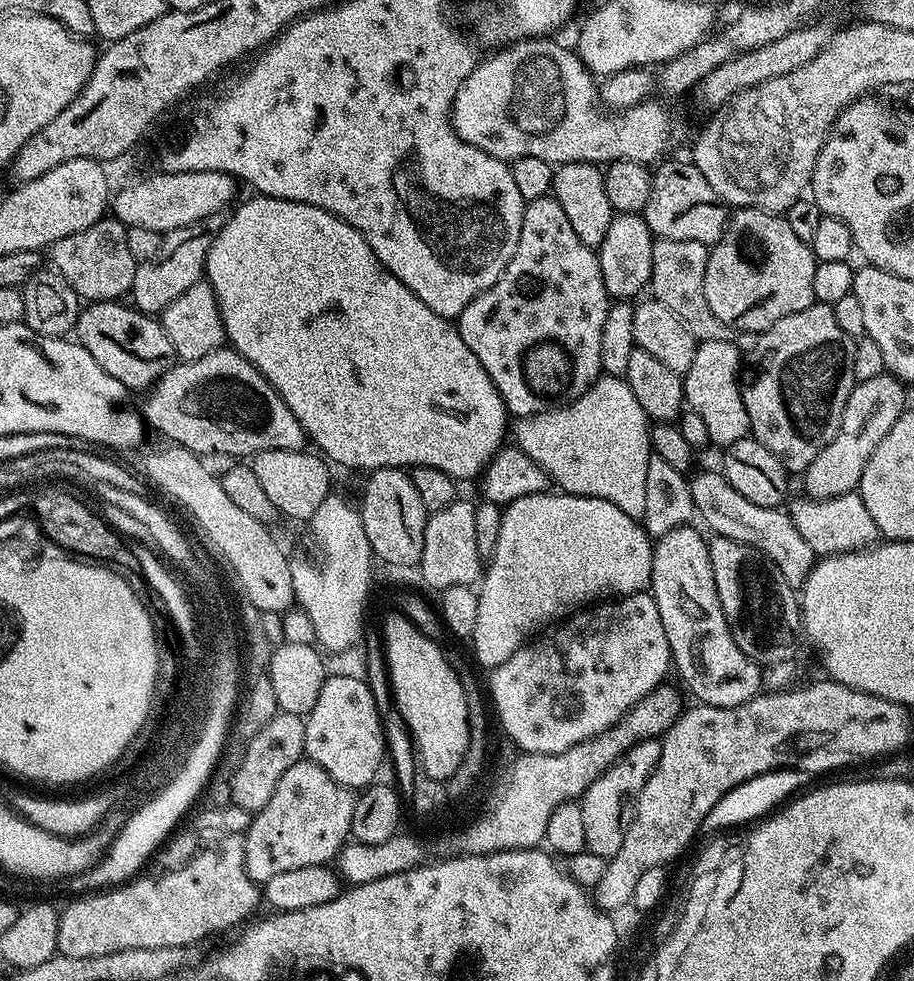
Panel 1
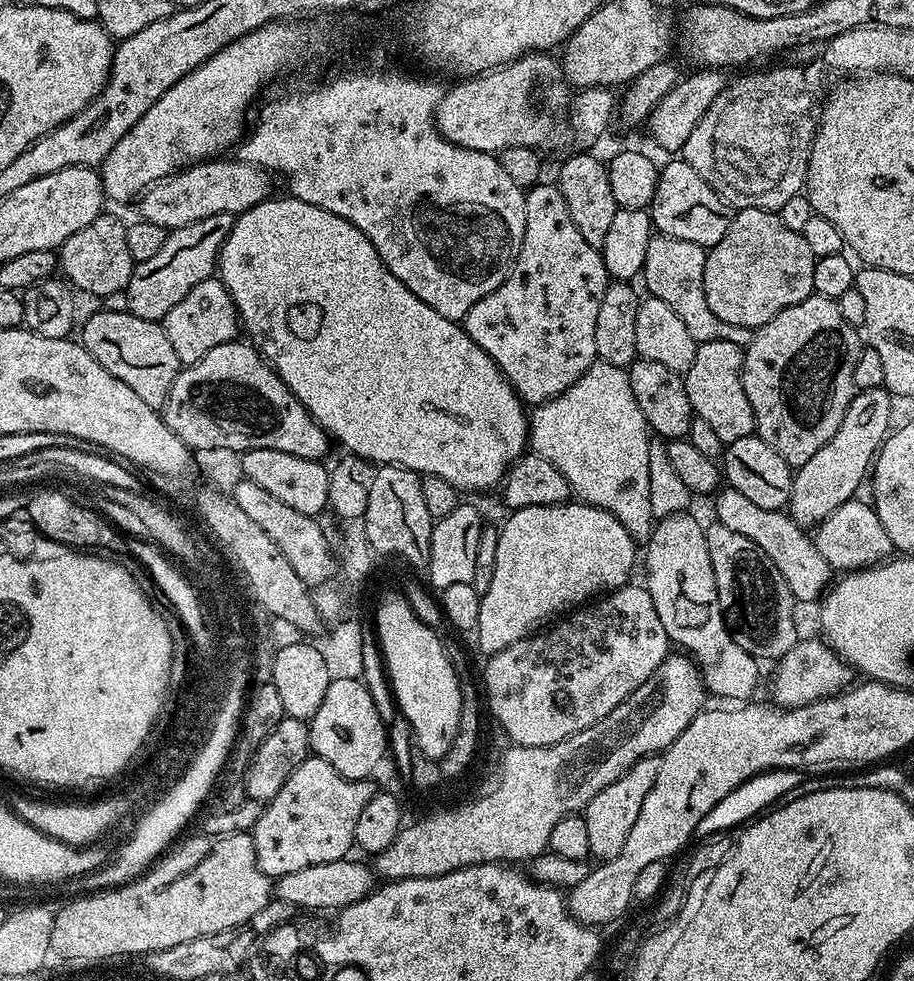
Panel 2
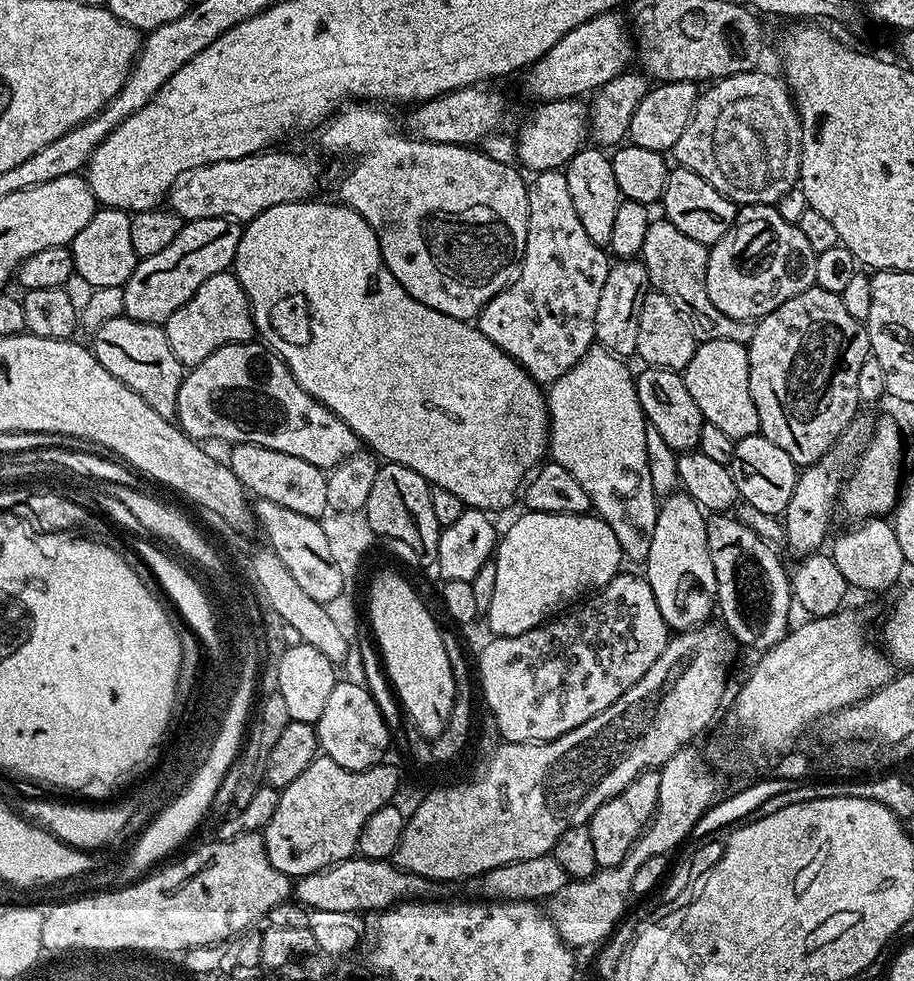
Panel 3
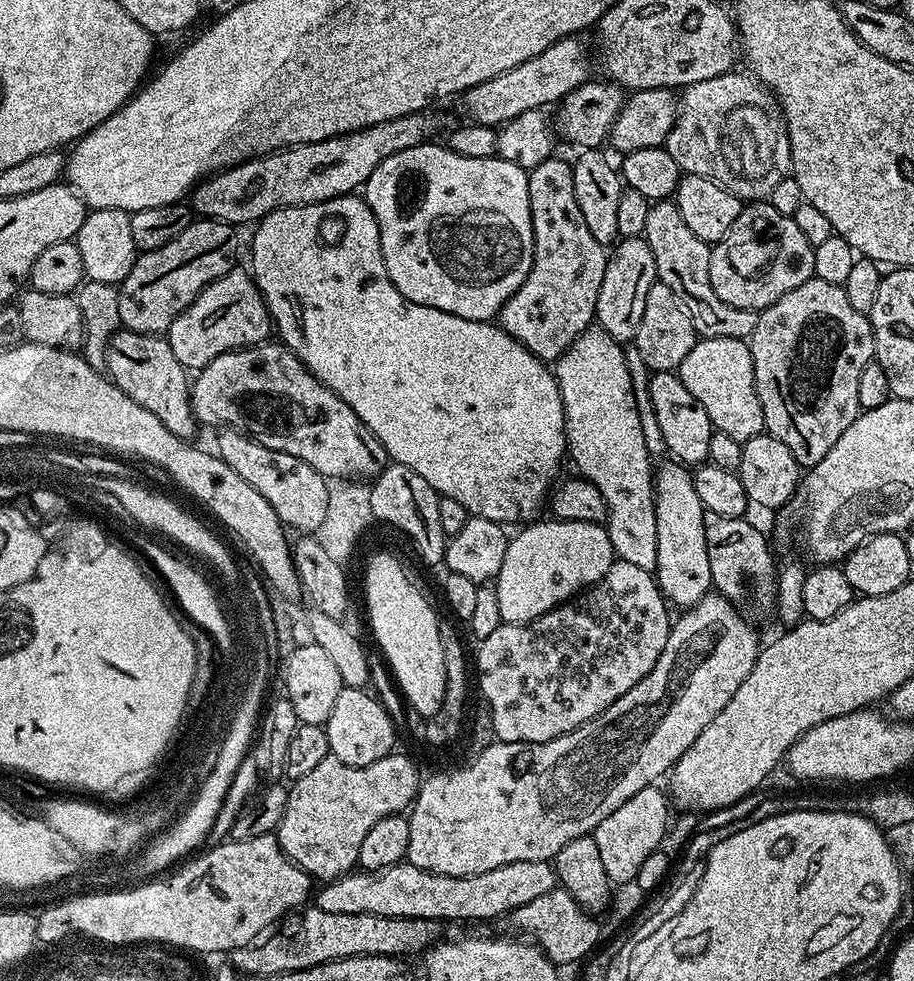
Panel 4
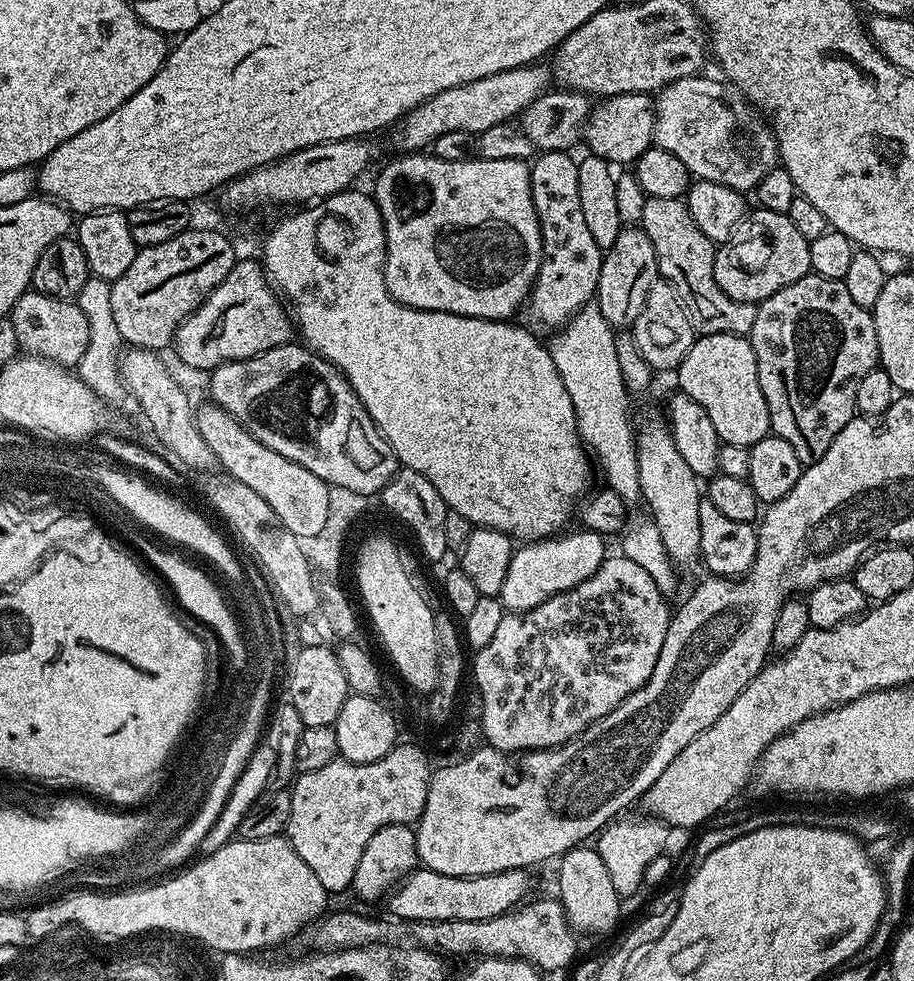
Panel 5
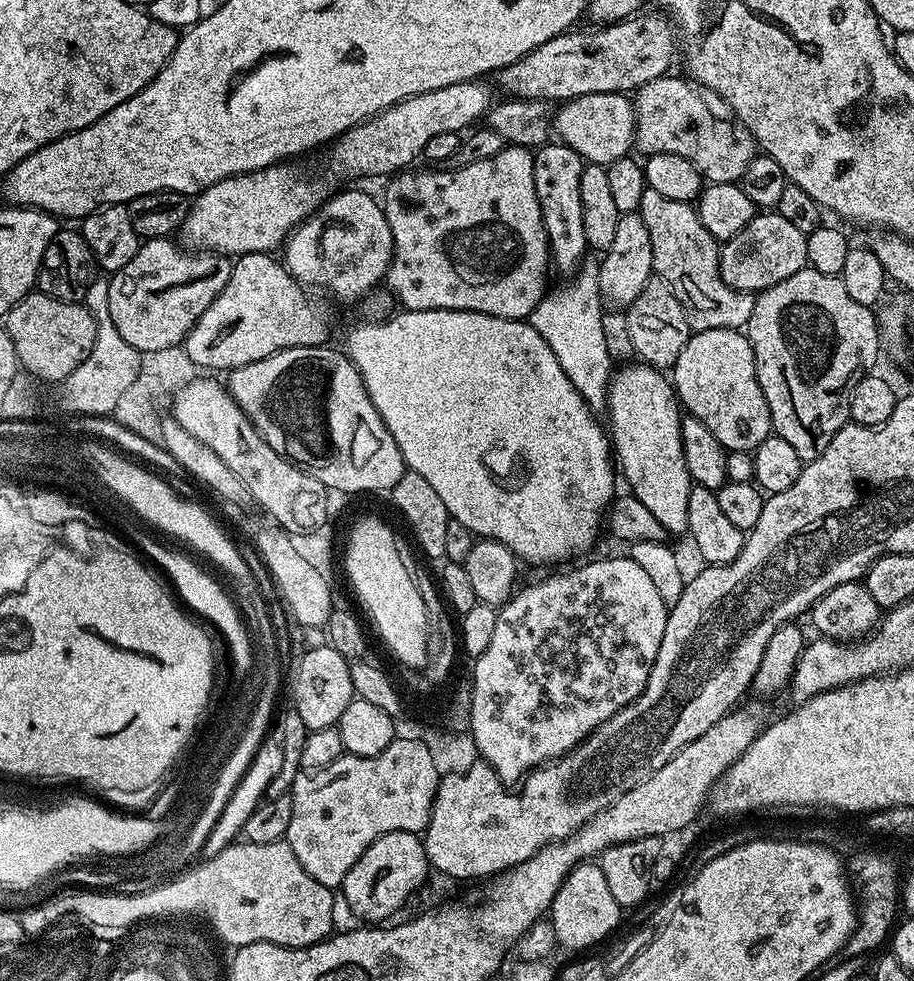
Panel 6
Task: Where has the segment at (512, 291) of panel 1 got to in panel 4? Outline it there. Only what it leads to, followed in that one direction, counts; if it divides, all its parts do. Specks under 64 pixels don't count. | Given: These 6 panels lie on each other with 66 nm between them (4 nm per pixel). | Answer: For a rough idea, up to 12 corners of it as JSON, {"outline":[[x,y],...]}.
{"outline":[[572,165],[528,172],[532,269],[498,324],[545,362],[595,321],[608,252]]}

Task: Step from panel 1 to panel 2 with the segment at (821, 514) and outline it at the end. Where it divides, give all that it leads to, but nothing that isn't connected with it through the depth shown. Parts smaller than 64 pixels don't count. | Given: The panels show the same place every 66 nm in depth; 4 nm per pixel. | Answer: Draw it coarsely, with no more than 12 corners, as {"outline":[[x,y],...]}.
{"outline":[[847,500],[816,525],[822,558],[844,574],[894,552],[875,507]]}

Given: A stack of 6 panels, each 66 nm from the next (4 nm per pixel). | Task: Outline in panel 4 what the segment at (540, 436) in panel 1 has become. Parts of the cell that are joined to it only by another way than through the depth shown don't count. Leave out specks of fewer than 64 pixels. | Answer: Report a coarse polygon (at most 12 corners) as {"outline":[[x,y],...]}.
{"outline":[[621,341],[555,361],[566,452],[602,492],[612,551],[658,562],[654,460]]}

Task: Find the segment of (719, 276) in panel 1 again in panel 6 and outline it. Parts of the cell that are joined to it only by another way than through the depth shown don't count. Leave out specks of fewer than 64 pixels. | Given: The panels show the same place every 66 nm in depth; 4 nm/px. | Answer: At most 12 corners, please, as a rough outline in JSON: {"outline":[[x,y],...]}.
{"outline":[[761,211],[720,250],[722,282],[759,294],[808,264],[807,235]]}

